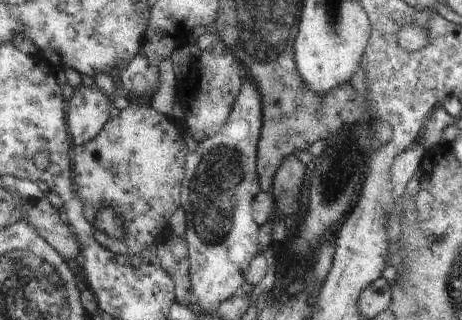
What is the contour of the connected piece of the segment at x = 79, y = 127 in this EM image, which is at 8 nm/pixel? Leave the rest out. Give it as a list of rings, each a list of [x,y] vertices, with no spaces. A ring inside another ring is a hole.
[[[81,84],[75,90],[68,111],[71,112],[69,130],[77,147],[94,141],[103,132],[113,116],[113,106],[111,98],[95,84],[91,88]]]

